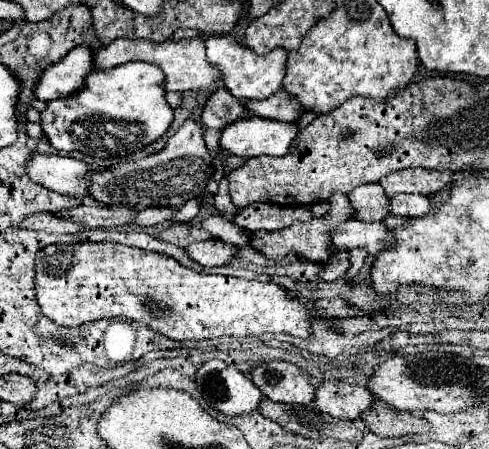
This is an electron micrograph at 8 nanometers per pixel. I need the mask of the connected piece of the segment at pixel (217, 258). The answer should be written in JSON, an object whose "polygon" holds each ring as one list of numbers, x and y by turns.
{"polygon":[[214,238,206,242,194,242,186,246,186,252,192,260,196,260,202,266,226,266,236,258,238,248]]}

